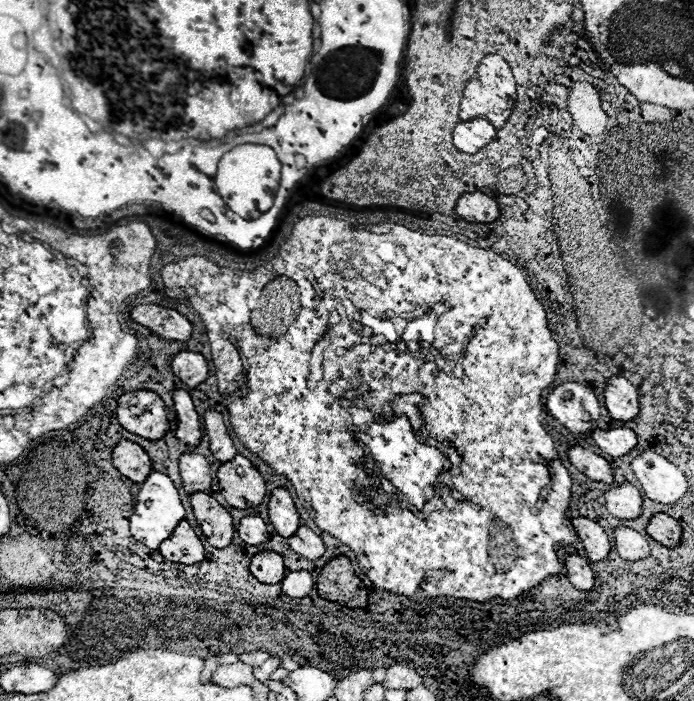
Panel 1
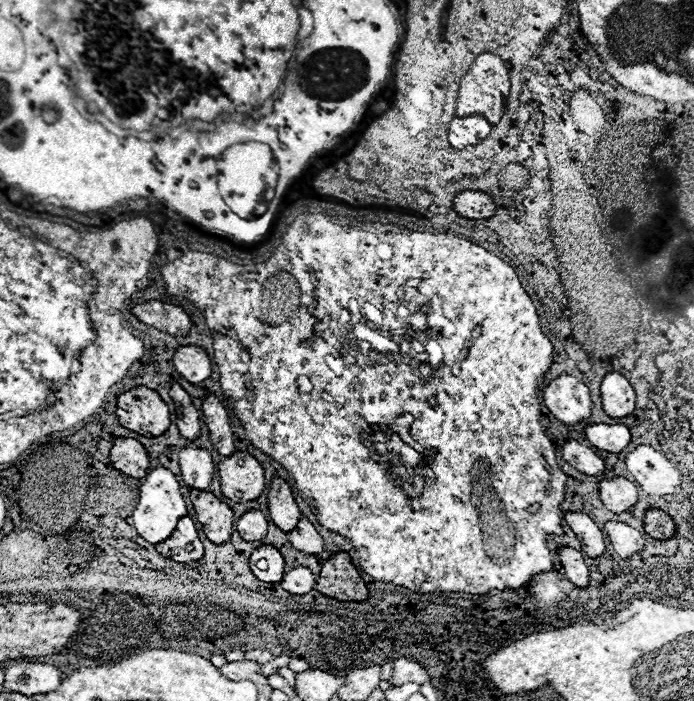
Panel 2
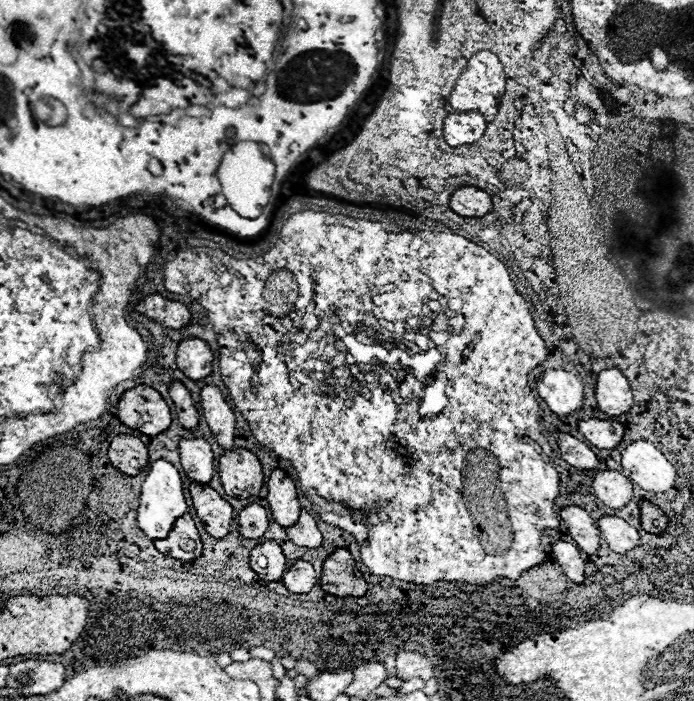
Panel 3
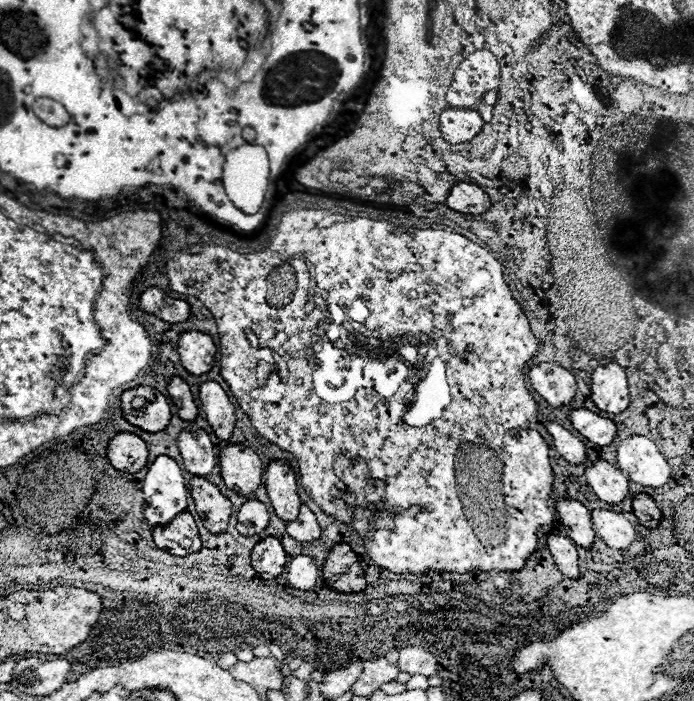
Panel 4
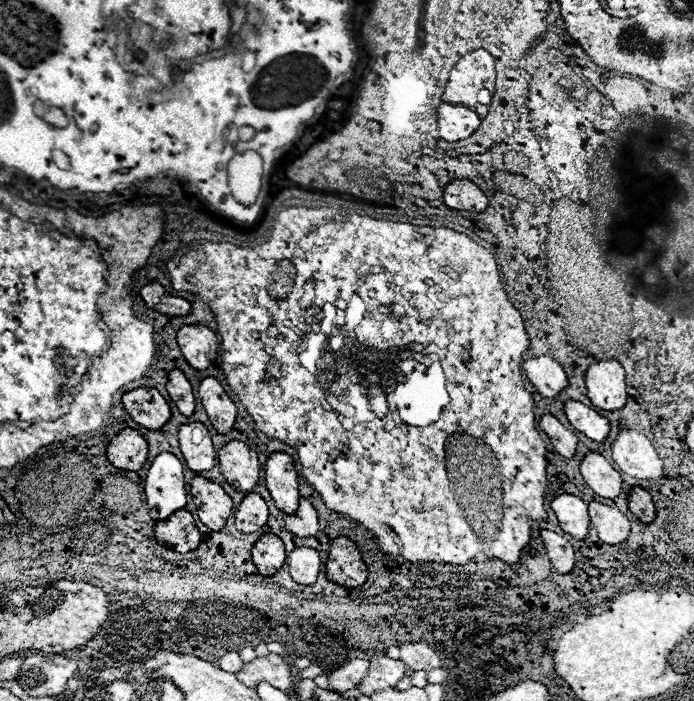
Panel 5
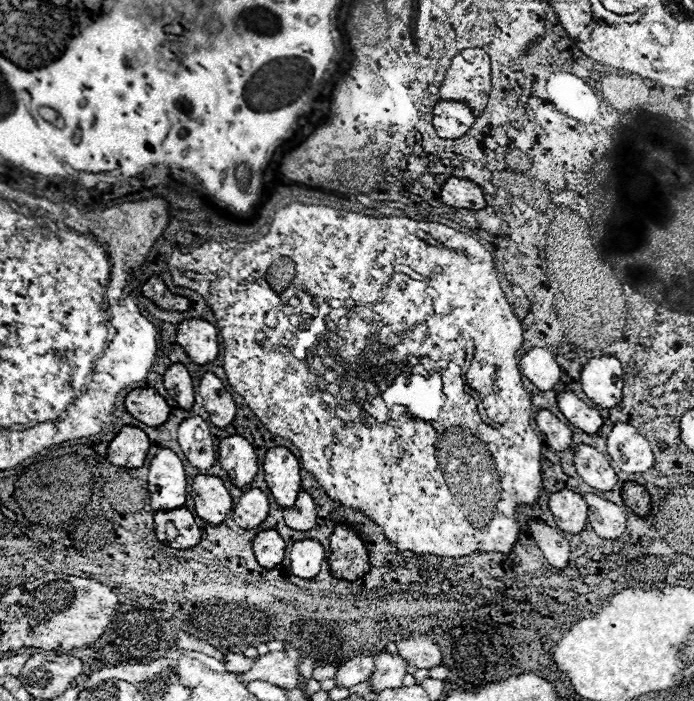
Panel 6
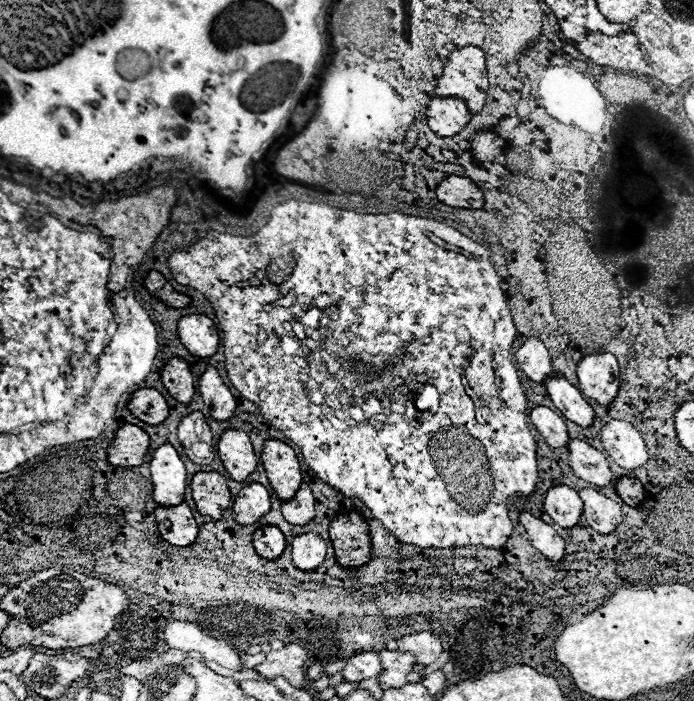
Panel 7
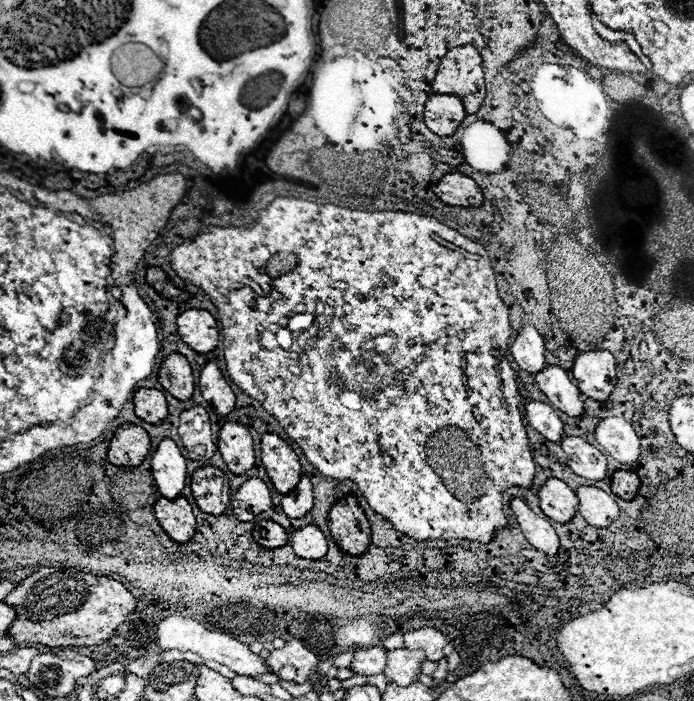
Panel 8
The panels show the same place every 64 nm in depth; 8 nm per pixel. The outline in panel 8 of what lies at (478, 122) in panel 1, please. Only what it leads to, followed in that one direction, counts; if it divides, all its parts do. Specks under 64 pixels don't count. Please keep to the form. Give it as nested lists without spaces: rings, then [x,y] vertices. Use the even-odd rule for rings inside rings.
[[[432,94],[426,102],[424,122],[438,136],[452,136],[464,118],[464,104],[456,96]]]

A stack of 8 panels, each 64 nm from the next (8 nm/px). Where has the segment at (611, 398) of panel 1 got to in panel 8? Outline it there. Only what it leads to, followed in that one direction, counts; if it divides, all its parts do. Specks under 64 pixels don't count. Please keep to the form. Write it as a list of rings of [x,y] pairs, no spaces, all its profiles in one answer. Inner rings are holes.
[[[582,352],[574,360],[574,378],[578,390],[598,402],[606,402],[616,386],[616,360],[610,352]]]

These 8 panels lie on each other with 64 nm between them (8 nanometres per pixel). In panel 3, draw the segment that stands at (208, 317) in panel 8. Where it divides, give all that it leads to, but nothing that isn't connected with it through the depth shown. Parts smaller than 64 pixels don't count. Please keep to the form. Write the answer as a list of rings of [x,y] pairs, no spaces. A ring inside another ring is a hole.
[[[188,338],[182,340],[176,352],[176,366],[190,378],[190,380],[202,380],[212,372],[214,366],[214,354],[210,346],[200,338]]]

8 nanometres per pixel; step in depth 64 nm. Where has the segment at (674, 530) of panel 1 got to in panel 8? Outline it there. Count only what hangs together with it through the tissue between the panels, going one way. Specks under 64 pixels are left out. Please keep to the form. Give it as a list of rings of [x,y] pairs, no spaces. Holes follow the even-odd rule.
[[[618,470],[610,478],[610,488],[612,488],[612,492],[616,496],[620,496],[626,502],[630,502],[630,500],[636,498],[636,494],[640,490],[640,478],[634,472]]]

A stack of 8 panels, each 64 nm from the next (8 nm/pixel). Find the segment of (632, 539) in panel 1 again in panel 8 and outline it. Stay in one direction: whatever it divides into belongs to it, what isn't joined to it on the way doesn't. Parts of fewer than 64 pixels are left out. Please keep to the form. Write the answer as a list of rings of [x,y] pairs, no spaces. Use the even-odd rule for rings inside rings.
[[[580,486],[576,496],[580,500],[580,516],[596,528],[608,528],[620,516],[620,506],[614,498],[596,486]]]

